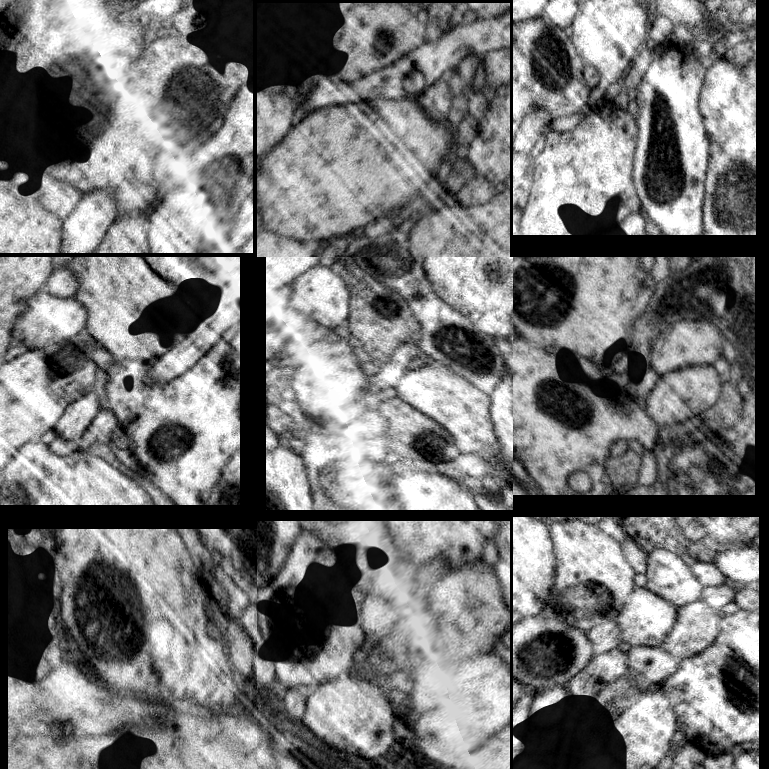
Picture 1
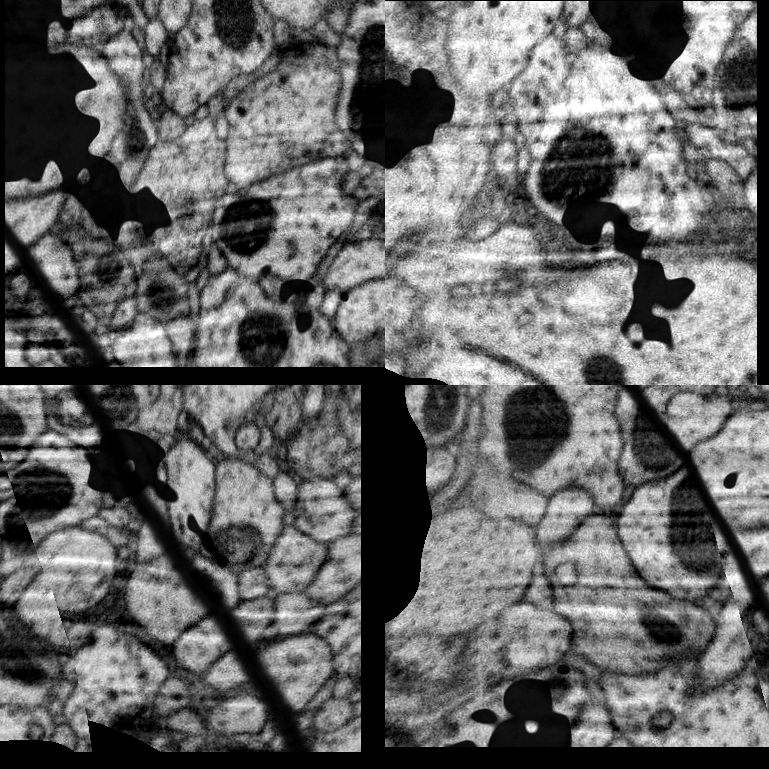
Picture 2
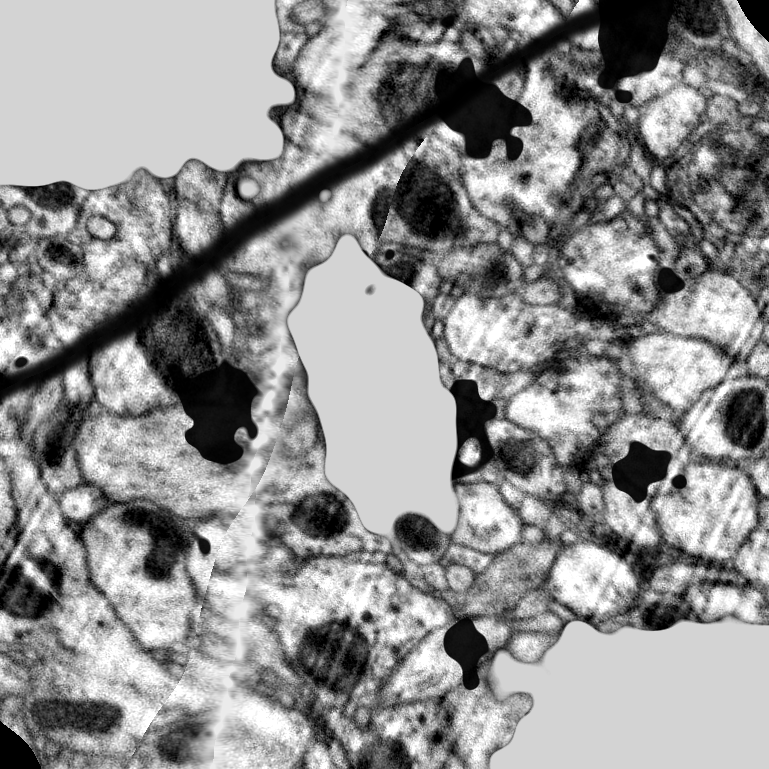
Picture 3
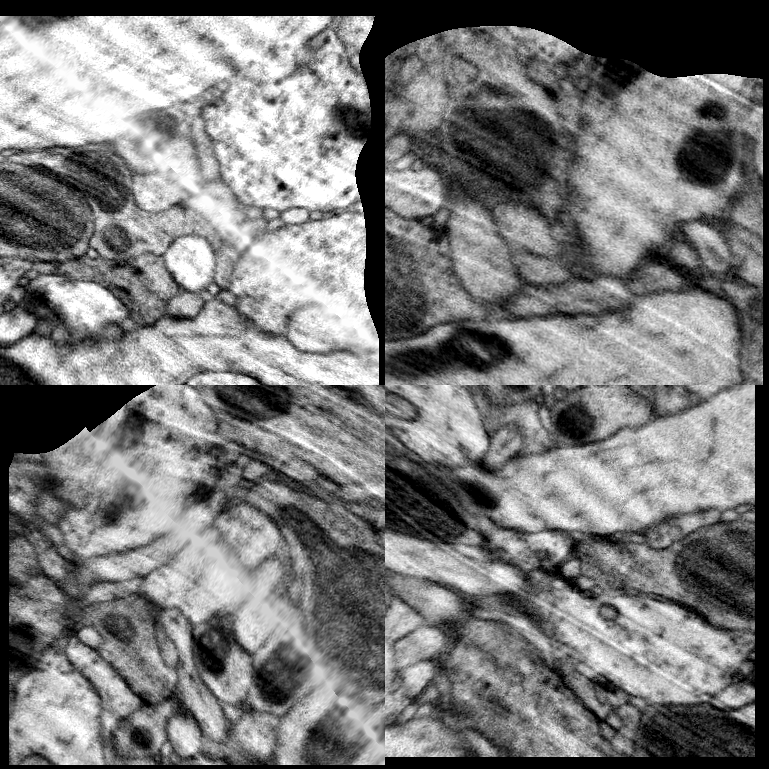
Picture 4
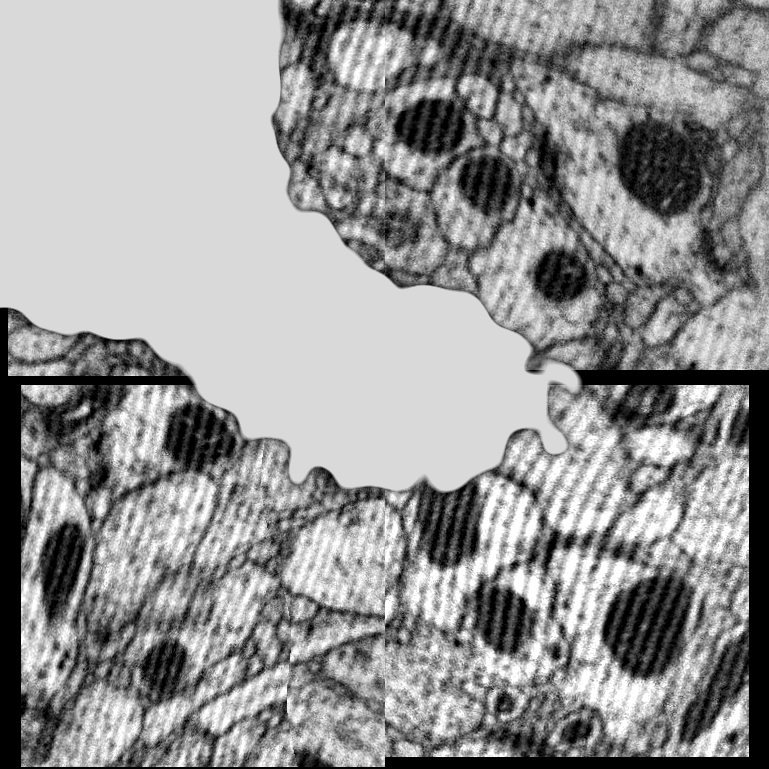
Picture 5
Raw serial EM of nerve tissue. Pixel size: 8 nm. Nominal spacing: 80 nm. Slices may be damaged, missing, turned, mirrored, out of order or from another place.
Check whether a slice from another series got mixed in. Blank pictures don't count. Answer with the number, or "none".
4

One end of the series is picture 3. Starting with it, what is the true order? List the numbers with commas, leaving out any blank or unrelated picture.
3, 5, 1, 2

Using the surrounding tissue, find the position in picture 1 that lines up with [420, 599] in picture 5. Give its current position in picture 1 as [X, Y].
[268, 125]

